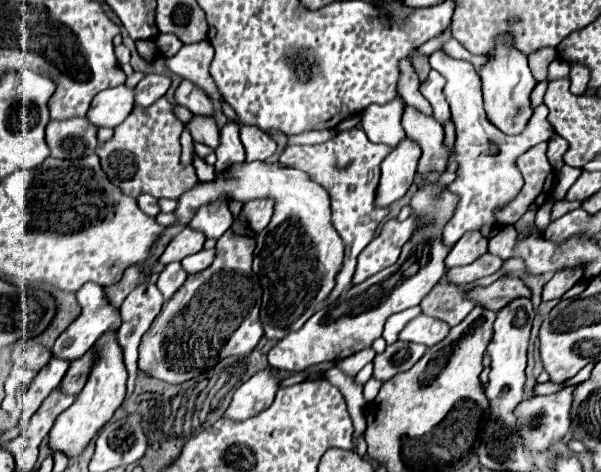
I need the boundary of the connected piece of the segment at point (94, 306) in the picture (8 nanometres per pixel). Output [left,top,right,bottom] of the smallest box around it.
[51,284,121,362]

